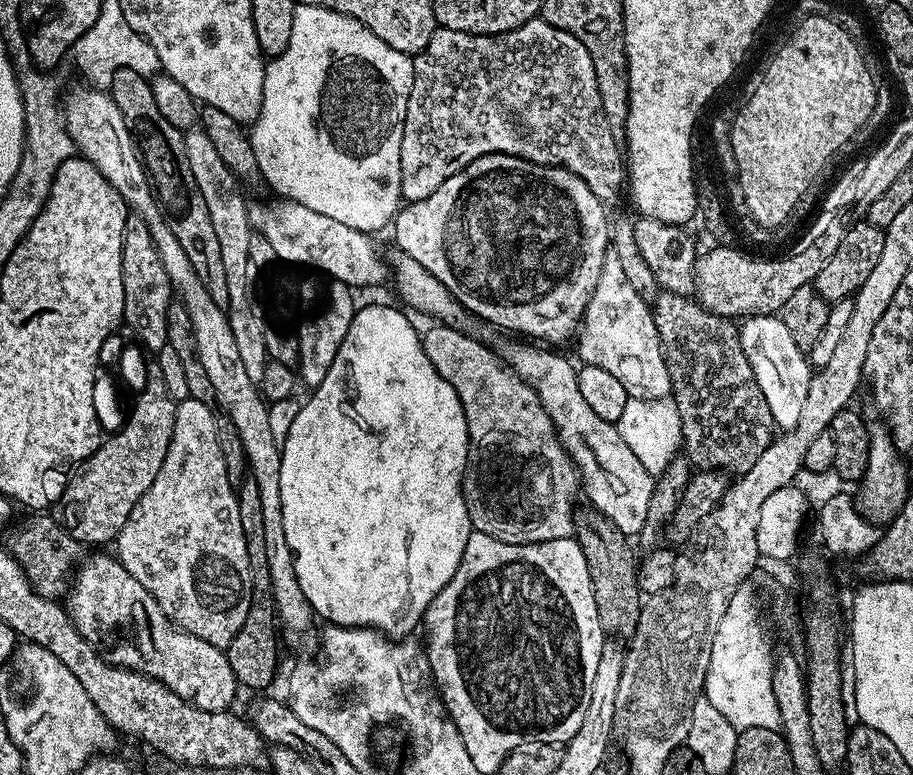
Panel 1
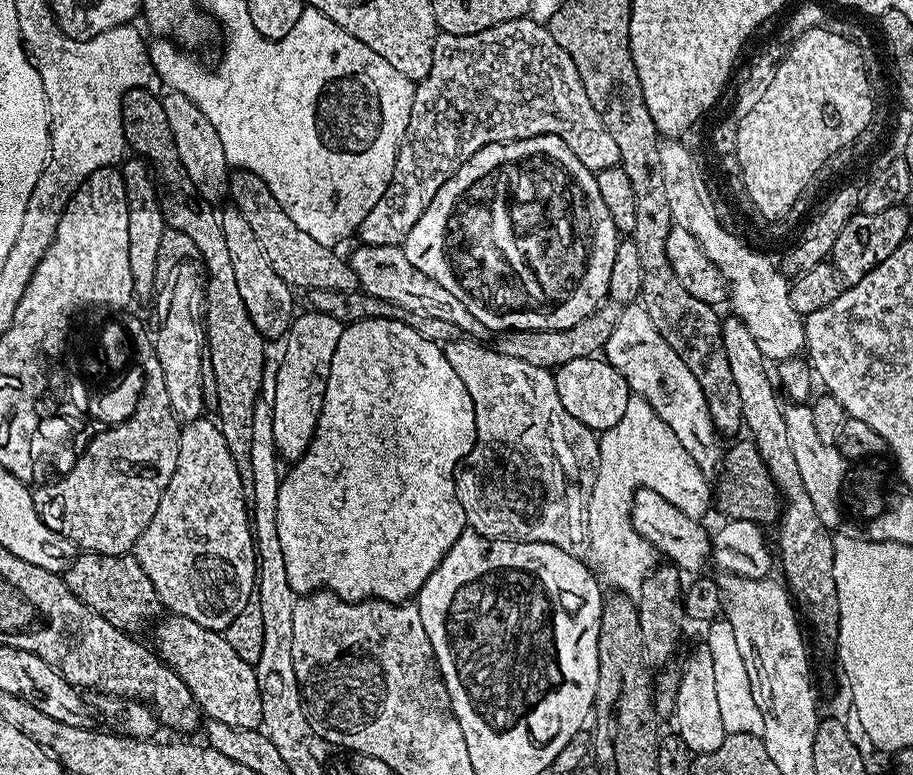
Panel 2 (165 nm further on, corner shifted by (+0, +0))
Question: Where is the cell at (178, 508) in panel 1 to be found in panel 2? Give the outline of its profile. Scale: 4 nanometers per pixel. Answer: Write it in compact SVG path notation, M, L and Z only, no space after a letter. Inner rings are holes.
M212 418L189 420L181 427L180 445L178 446L178 466L162 494L162 502L158 502L158 510L154 510L154 518L150 518L150 526L142 530L134 549L136 561L146 570L146 578L154 582L154 590L158 594L161 605L169 613L190 618L190 622L198 622L198 626L206 626L210 630L223 633L224 629L238 618L238 613L247 608L254 596L256 586L256 542L252 538L252 526L250 523L250 504L242 494L242 478L238 478L238 466L234 466L234 458L230 458L230 450L226 450L226 438L222 438L219 423Z

